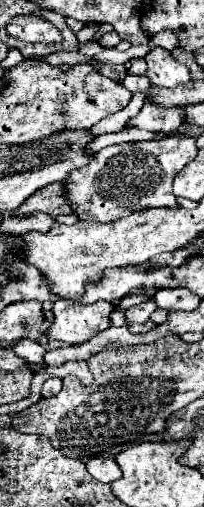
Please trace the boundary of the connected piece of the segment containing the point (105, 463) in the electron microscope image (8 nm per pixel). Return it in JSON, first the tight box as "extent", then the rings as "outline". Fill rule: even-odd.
{"extent":[86,458,122,484],"outline":[[[90,458],[86,462],[86,468],[94,480],[104,482],[104,484],[112,484],[114,480],[118,480],[122,476],[114,458]]]}

